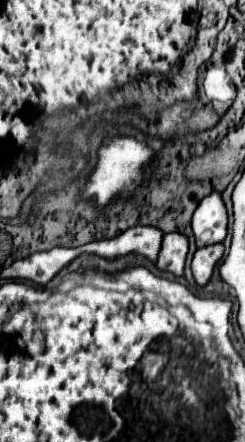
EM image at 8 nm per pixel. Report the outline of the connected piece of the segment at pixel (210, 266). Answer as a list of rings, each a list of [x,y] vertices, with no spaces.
[[[223,243],[207,245],[207,247],[195,251],[193,261],[191,261],[191,271],[199,285],[205,285],[211,279],[211,273],[221,257],[223,257]]]

